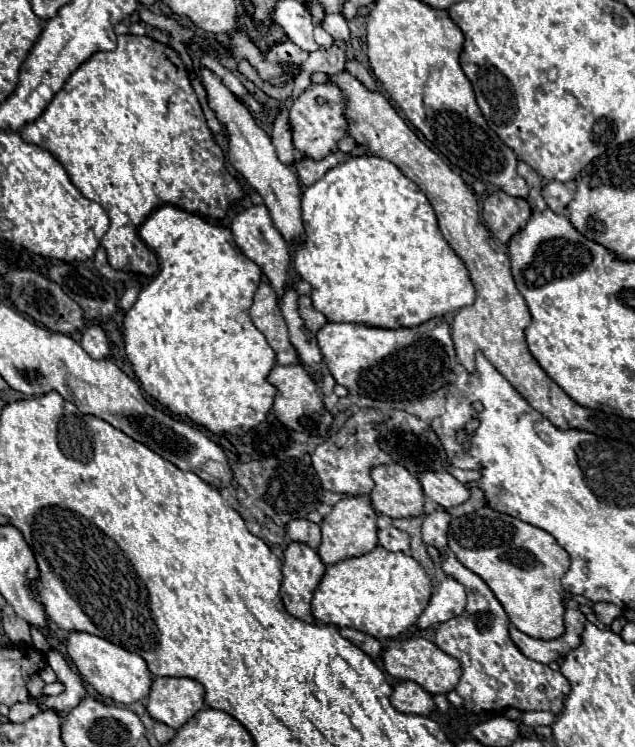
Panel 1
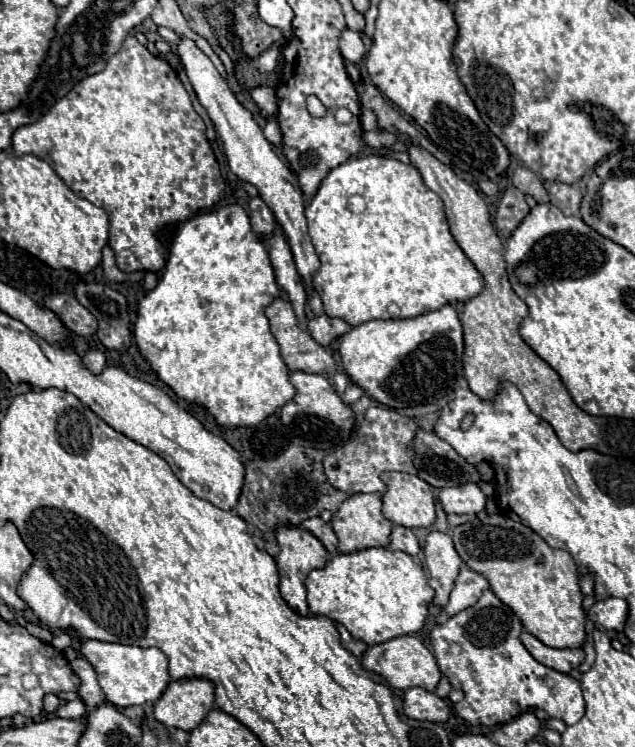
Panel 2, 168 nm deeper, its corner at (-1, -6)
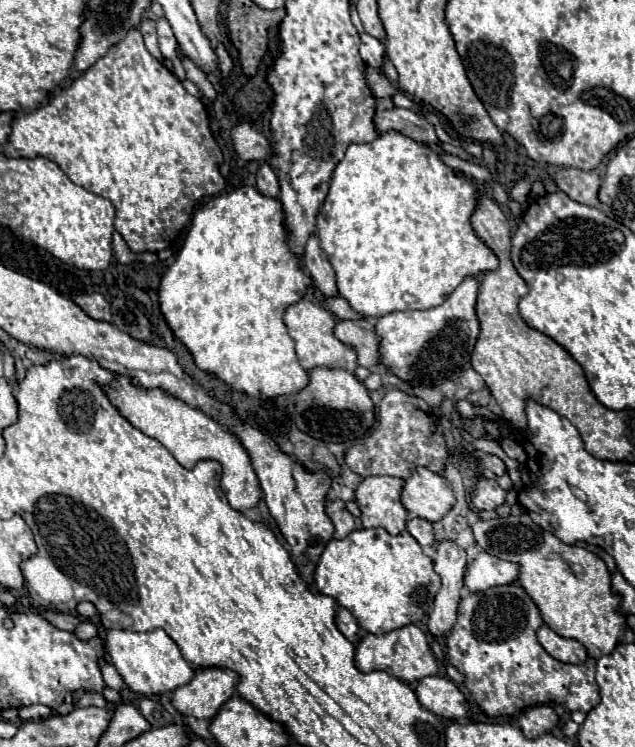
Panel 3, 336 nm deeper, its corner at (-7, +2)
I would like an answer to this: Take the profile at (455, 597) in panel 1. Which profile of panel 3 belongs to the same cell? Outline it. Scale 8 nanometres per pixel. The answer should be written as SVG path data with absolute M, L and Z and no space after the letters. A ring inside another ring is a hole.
M480 552L466 568L464 574L464 586L470 592L482 592L494 586L512 584L518 576L518 566L506 560L500 560L496 556L490 556L488 552Z

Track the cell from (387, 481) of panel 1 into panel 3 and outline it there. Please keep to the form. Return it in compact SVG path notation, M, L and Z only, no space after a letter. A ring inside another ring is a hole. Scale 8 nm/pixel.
M418 466L404 482L400 502L412 516L438 522L446 516L456 500L446 478L424 466Z

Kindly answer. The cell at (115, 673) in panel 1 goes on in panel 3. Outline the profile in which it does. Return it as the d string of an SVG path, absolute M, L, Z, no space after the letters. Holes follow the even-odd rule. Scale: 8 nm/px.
M108 630L104 636L104 650L116 666L124 684L134 694L152 696L172 692L174 688L192 680L194 670L182 658L176 642L164 630L152 632L132 632L132 630Z

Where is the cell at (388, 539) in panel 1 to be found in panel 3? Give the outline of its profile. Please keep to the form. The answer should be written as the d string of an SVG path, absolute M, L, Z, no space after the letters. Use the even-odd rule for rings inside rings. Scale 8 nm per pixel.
M408 518L406 522L406 530L418 540L420 546L432 546L434 544L434 532L432 532L432 524L428 520L422 518Z

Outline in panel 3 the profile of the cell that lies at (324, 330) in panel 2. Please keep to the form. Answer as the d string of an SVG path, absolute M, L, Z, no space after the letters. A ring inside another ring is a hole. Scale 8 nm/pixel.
M338 320L334 326L334 336L346 346L354 348L360 366L376 366L378 360L378 336L372 332L374 320Z

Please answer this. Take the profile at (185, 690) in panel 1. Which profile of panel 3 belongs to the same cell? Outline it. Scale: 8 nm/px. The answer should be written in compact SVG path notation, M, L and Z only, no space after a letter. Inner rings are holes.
M198 668L194 678L174 690L172 704L184 716L214 718L218 708L234 694L238 676L224 668Z

